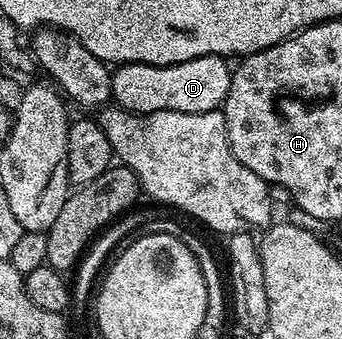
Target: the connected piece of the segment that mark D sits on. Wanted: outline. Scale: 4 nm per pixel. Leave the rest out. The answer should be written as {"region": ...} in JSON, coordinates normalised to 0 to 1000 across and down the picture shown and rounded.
{"region":[[[591,162],[553,183],[488,189],[480,198],[439,186],[354,189],[327,212],[327,295],[342,316],[398,339],[480,322],[520,324],[526,333],[635,327],[670,271],[675,204],[664,174],[637,162]]]}

